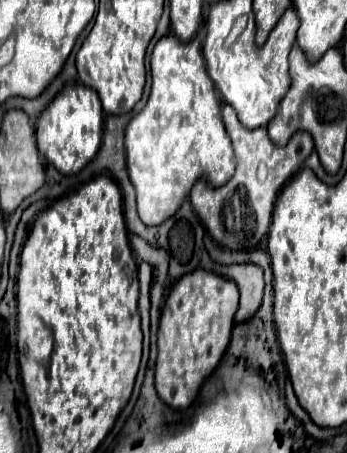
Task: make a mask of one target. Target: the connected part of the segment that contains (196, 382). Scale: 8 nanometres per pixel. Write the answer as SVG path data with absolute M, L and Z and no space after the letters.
M196 269L172 285L160 317L156 391L170 409L186 409L206 377L222 361L238 309L238 287L220 275Z

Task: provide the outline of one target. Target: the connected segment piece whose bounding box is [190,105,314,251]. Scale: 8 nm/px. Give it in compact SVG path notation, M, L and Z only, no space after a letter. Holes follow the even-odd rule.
M230 105L222 107L222 119L226 125L226 131L232 139L234 153L238 159L238 169L234 177L218 187L212 189L204 179L198 181L198 185L192 189L190 201L192 209L198 213L198 217L204 221L208 233L226 249L230 251L250 251L260 245L260 241L266 237L268 227L272 223L272 211L276 197L280 189L286 185L286 181L302 167L304 159L314 151L314 141L312 135L306 131L298 131L286 147L276 147L266 129L246 129L234 109ZM248 199L248 201L246 201Z

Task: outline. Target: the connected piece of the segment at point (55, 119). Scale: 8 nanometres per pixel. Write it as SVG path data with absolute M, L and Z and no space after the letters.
M80 83L68 85L46 107L46 111L40 115L36 123L38 151L62 175L76 175L96 157L102 145L102 123L104 123L104 111L94 89L84 87Z

